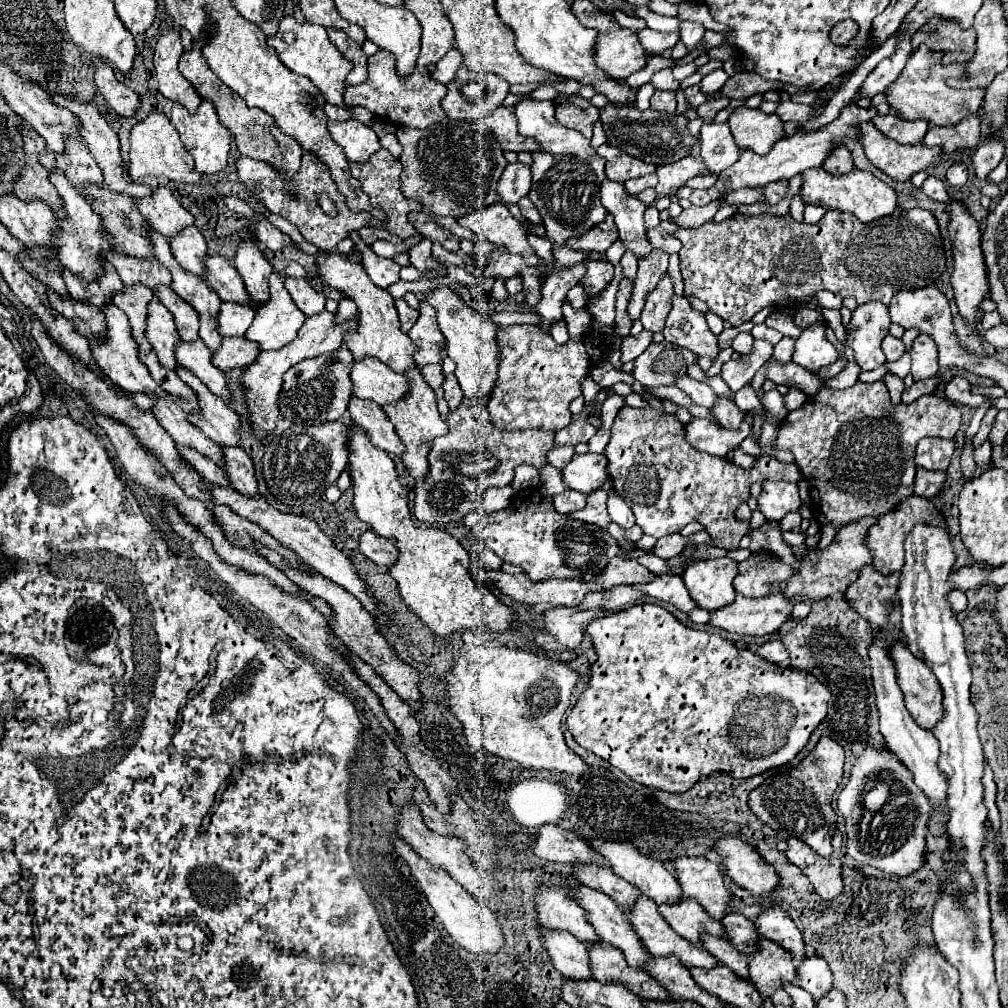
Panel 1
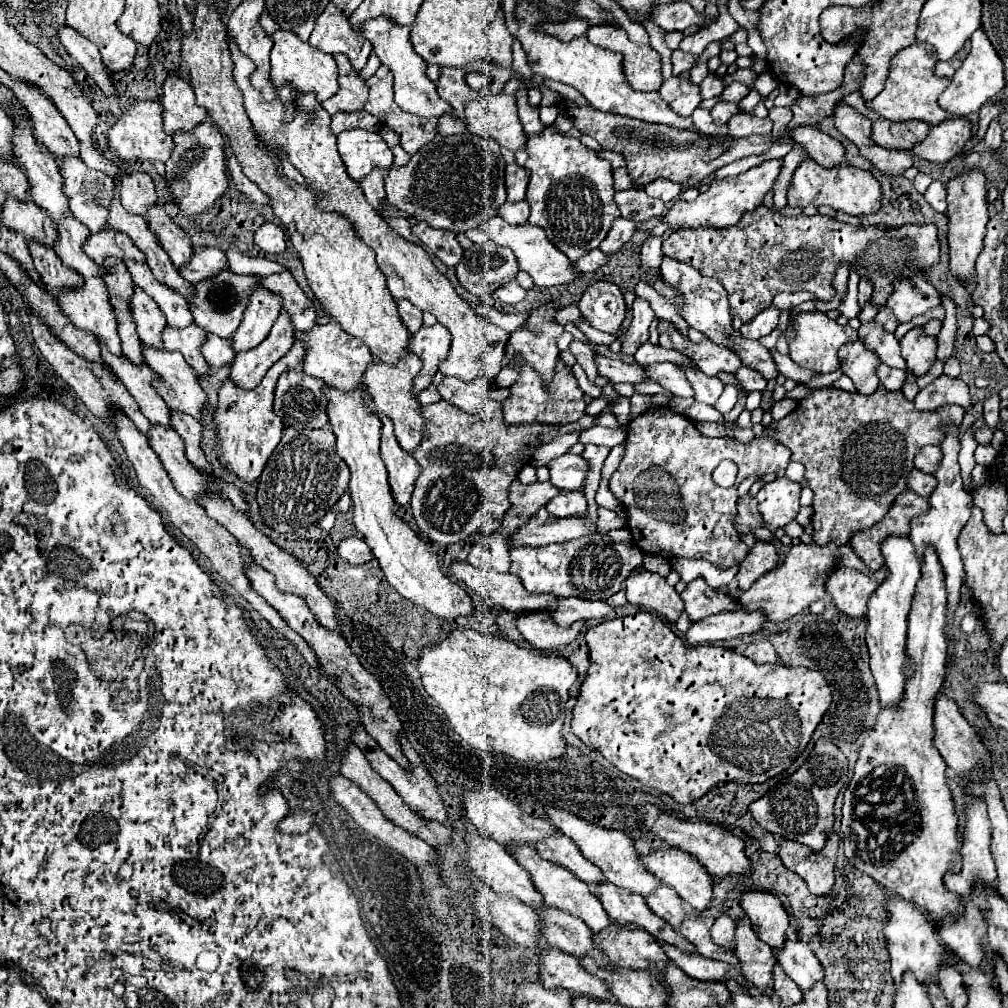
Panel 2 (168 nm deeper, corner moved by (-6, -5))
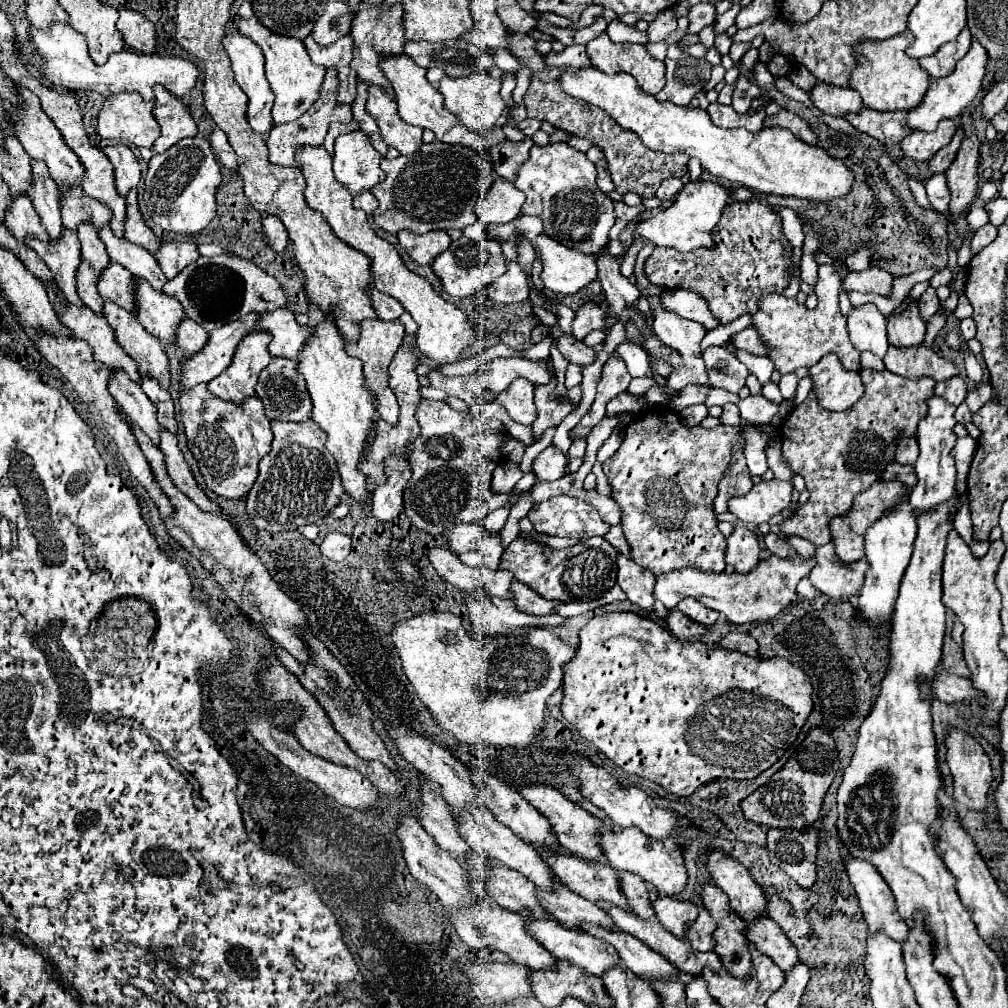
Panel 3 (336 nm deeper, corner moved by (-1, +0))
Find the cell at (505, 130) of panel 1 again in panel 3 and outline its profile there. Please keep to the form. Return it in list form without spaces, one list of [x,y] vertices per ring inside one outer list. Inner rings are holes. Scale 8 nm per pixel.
[[[471,73],[467,77],[459,77],[459,79],[443,77],[439,83],[439,93],[445,99],[445,107],[451,113],[455,113],[465,127],[469,127],[471,131],[475,131],[479,135],[491,133],[495,129],[495,123],[503,117],[505,103],[499,95],[499,89],[501,89],[501,81],[493,79],[487,73]]]

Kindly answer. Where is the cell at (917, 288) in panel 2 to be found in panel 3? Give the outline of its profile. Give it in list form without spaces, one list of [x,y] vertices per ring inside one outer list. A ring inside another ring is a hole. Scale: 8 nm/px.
[[[869,267],[867,271],[861,271],[861,273],[851,271],[845,277],[843,289],[845,291],[861,291],[861,293],[877,293],[877,295],[889,297],[891,289],[893,289],[893,281],[895,281],[895,275],[881,271],[879,267]]]

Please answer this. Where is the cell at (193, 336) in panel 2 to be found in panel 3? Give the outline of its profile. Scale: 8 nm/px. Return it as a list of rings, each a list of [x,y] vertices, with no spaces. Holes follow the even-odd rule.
[[[145,279],[137,281],[139,323],[143,323],[145,331],[155,335],[163,345],[175,343],[175,331],[179,329],[179,323],[185,319],[183,307],[173,297],[155,291]]]

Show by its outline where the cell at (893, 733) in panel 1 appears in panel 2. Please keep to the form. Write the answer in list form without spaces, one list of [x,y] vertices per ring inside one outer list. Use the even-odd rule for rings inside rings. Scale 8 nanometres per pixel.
[[[888,536],[880,544],[880,552],[882,552],[888,576],[872,592],[868,600],[866,644],[870,650],[870,668],[880,694],[880,704],[888,706],[888,704],[896,704],[896,700],[900,700],[900,696],[904,694],[902,670],[908,668],[908,662],[904,658],[904,640],[908,630],[908,608],[912,604],[916,582],[920,580],[920,562],[916,556],[916,548],[908,536]]]

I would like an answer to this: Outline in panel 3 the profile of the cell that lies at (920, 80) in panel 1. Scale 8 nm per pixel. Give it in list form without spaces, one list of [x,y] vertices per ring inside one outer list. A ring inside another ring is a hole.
[[[905,31],[887,41],[865,41],[859,47],[855,47],[859,67],[851,73],[849,87],[859,91],[867,109],[911,111],[919,107],[919,103],[923,101],[931,77],[927,77],[927,71],[923,71],[923,67],[919,67],[917,59],[911,59],[905,53],[905,49],[911,45],[911,39],[915,39],[911,31]]]

